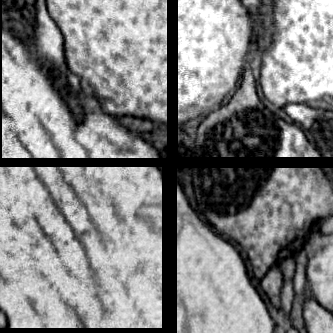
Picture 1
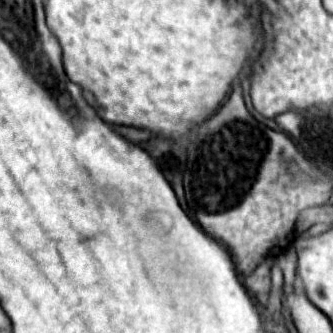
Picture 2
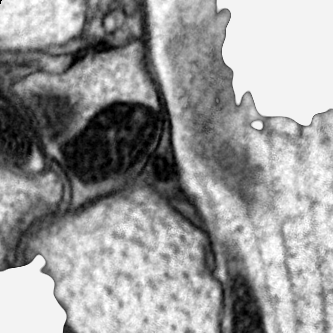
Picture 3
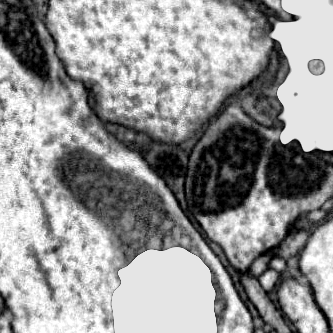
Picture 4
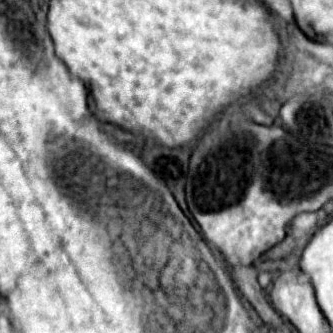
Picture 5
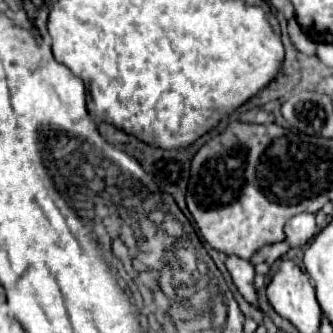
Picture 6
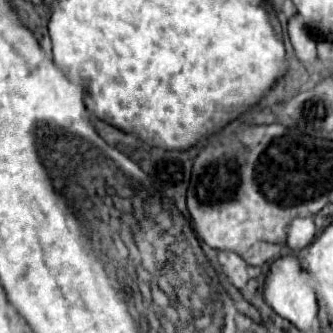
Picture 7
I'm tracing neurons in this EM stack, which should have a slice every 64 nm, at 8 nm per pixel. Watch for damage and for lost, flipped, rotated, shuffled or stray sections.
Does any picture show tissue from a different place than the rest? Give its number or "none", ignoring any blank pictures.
none

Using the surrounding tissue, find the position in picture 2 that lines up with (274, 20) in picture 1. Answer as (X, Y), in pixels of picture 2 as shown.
(263, 30)

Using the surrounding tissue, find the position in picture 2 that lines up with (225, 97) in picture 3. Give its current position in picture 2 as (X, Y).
(140, 254)

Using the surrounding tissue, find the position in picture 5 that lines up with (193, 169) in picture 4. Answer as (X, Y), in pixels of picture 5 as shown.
(193, 169)

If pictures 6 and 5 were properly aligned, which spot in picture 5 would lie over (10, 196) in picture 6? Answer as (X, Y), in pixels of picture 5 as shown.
(10, 196)

